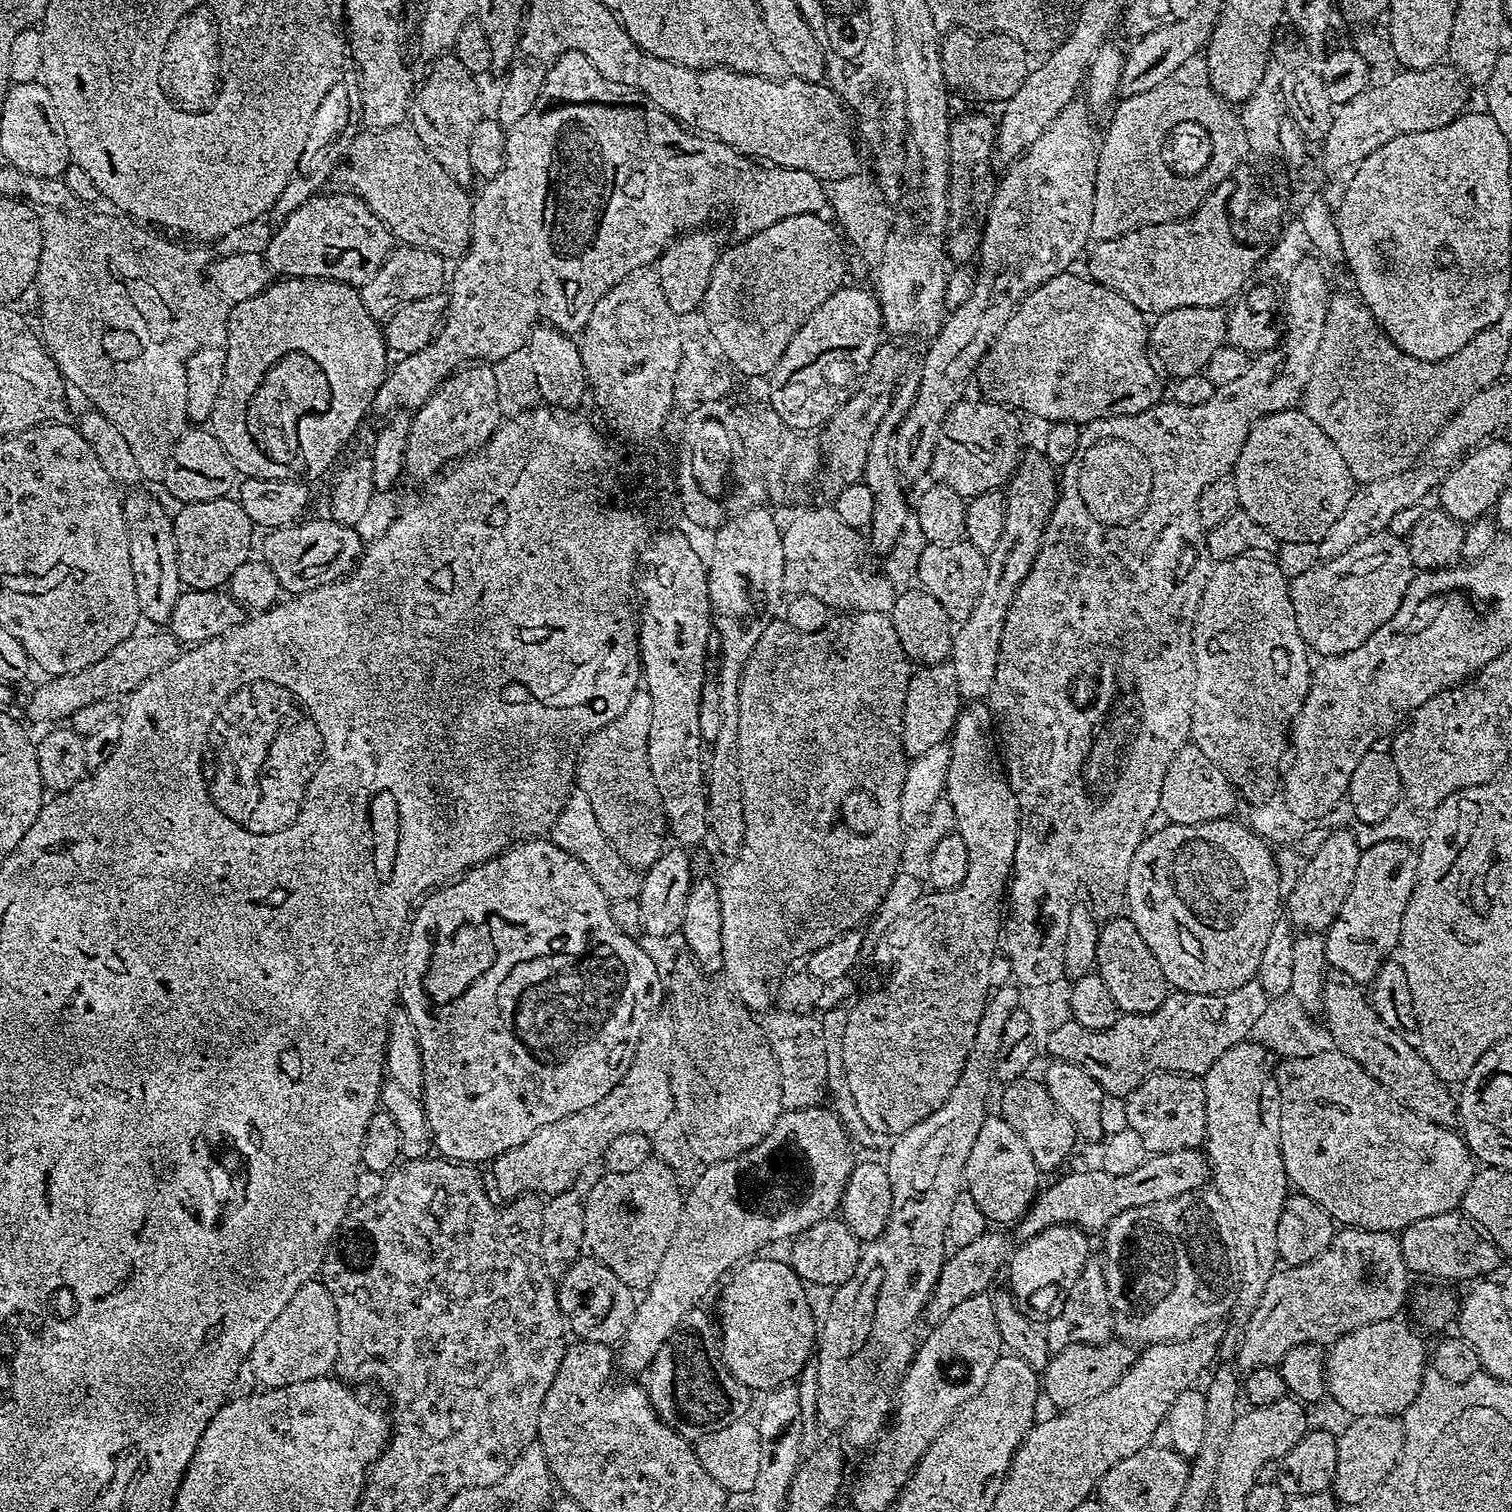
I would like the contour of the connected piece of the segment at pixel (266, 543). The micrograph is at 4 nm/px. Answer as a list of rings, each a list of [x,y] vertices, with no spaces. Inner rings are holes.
[[[329,518],[306,520],[295,526],[265,531],[258,552],[259,559],[274,570],[274,578],[278,578],[281,589],[288,594],[309,592],[320,584],[332,584],[344,579],[355,568],[366,547],[355,527],[339,524]]]

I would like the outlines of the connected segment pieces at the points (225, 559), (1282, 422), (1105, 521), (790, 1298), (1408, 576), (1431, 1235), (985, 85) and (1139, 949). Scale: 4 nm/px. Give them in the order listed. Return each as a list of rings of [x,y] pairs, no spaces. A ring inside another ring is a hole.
[[[225,498],[222,500],[211,500],[210,502],[194,502],[193,504],[183,505],[179,509],[181,512],[177,514],[176,518],[171,521],[173,542],[176,544],[176,564],[177,570],[180,574],[181,585],[187,586],[189,589],[219,589],[221,585],[228,581],[234,574],[234,570],[238,570],[238,566],[242,566],[242,562],[249,559],[250,552],[248,547],[252,544],[252,532],[254,533],[254,526],[250,522],[250,518],[246,518],[246,510],[242,510],[239,499]]]
[[[1288,408],[1285,412],[1276,412],[1274,415],[1261,420],[1259,425],[1252,429],[1251,434],[1248,435],[1248,442],[1234,469],[1234,479],[1238,486],[1243,515],[1249,516],[1254,522],[1258,522],[1258,526],[1266,526],[1266,530],[1270,530],[1270,534],[1274,534],[1277,541],[1284,543],[1285,540],[1288,544],[1312,544],[1315,540],[1322,539],[1323,536],[1327,537],[1335,528],[1336,523],[1344,519],[1344,511],[1352,504],[1354,495],[1354,481],[1350,470],[1346,466],[1346,458],[1342,458],[1338,446],[1334,446],[1334,442],[1330,442],[1330,438],[1326,438],[1324,431],[1303,410],[1297,410],[1296,408]]]
[[[1094,444],[1082,454],[1083,470],[1076,484],[1092,514],[1092,524],[1102,524],[1100,528],[1104,528],[1104,532],[1128,532],[1128,528],[1136,528],[1136,524],[1148,516],[1146,508],[1152,508],[1150,500],[1156,500],[1156,467],[1146,464],[1132,445],[1124,444]]]
[[[752,1258],[747,1262],[741,1263],[739,1267],[731,1273],[728,1285],[725,1283],[724,1297],[720,1300],[720,1320],[718,1316],[718,1343],[720,1346],[720,1354],[724,1357],[724,1364],[734,1374],[734,1378],[738,1378],[738,1382],[742,1382],[749,1390],[757,1390],[756,1388],[764,1388],[763,1390],[771,1390],[784,1385],[786,1383],[795,1381],[796,1374],[803,1368],[804,1363],[809,1363],[810,1357],[814,1352],[814,1341],[818,1336],[818,1324],[812,1321],[812,1308],[808,1305],[808,1296],[804,1293],[806,1284],[796,1274],[792,1265],[780,1260],[756,1260],[760,1258]]]
[[[1367,536],[1339,554],[1290,580],[1298,630],[1304,643],[1320,658],[1345,656],[1365,644],[1396,613],[1414,575],[1407,543],[1399,536]]]
[[[1460,1210],[1434,1214],[1411,1224],[1403,1233],[1402,1249],[1409,1273],[1429,1272],[1432,1275],[1429,1277],[1440,1282],[1476,1282],[1491,1277],[1502,1261],[1501,1250],[1495,1241]],[[1416,1252],[1420,1252],[1420,1257],[1416,1257]]]
[[[954,32],[943,37],[940,47],[941,81],[945,87],[976,102],[1002,104],[1018,92],[1030,71],[1029,53],[1023,44],[1011,38],[986,42],[979,47],[974,37],[964,32]]]
[[[1112,918],[1101,927],[1096,964],[1121,1013],[1153,1012],[1170,995],[1168,978],[1160,968],[1160,961],[1148,949],[1131,919]]]

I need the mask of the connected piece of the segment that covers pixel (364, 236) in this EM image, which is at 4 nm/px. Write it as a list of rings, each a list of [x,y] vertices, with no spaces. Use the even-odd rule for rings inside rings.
[[[313,194],[266,241],[262,255],[273,273],[284,278],[336,280],[359,286],[379,273],[394,251],[394,237],[355,194]]]

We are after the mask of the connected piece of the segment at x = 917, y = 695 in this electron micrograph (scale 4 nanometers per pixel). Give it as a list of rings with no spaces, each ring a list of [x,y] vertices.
[[[951,663],[929,664],[917,667],[915,671],[908,678],[904,703],[904,729],[900,731],[900,739],[904,742],[904,755],[908,758],[926,754],[930,746],[945,743],[952,735],[956,717],[960,715],[962,707],[958,678],[954,678]]]

